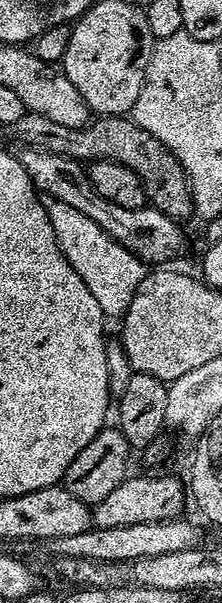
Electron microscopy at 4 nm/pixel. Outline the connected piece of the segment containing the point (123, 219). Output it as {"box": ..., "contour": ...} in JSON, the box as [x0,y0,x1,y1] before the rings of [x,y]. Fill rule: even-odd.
{"box":[19,147,185,265],"contour":[[[21,147],[19,158],[27,177],[31,177],[33,186],[41,195],[50,195],[53,199],[71,205],[71,209],[79,209],[95,221],[119,245],[123,245],[133,255],[149,265],[165,265],[181,251],[185,243],[185,235],[181,232],[182,224],[176,219],[167,217],[159,208],[146,205],[139,209],[123,209],[123,205],[115,205],[115,201],[107,201],[107,197],[99,197],[91,185],[86,168],[71,157],[59,157],[57,153],[47,153],[43,149]]]}

